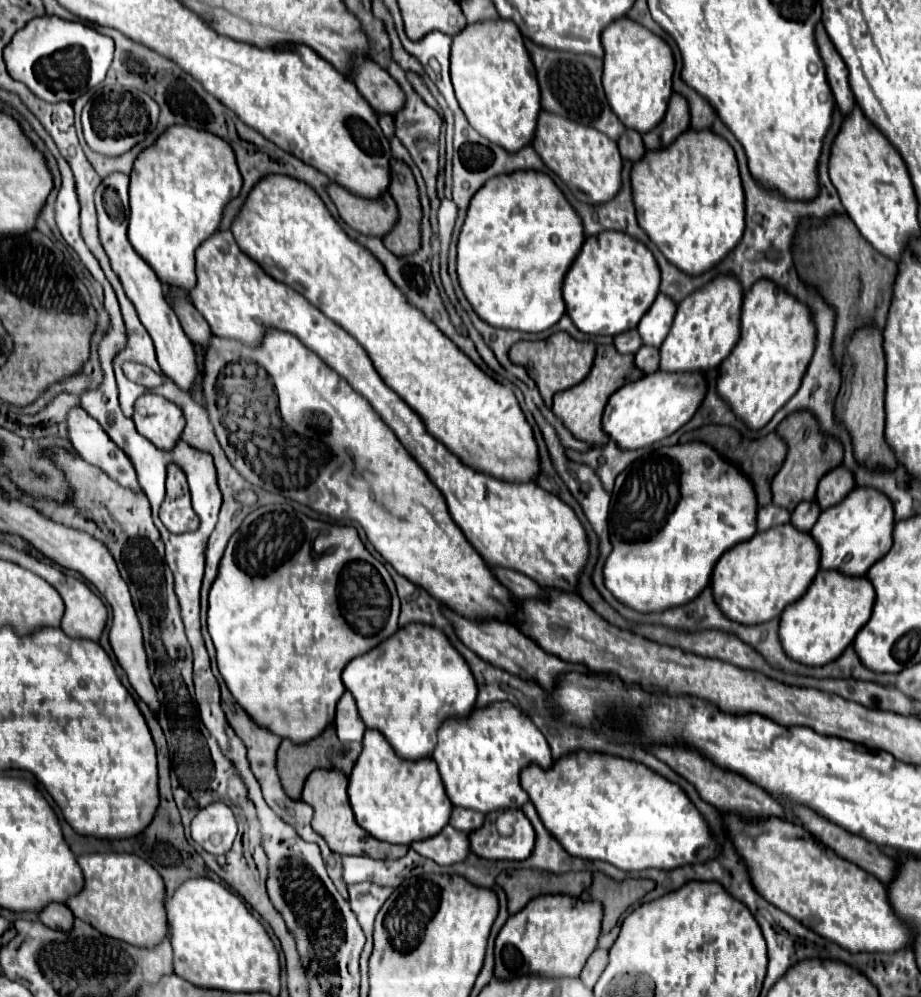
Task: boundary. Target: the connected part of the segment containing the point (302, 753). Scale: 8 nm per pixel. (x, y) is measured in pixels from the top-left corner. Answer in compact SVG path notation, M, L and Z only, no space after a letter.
M328 726L318 738L314 738L308 744L302 744L302 746L292 744L290 740L282 740L282 744L278 748L278 756L276 756L276 768L278 768L278 776L280 776L280 782L282 782L286 796L292 800L298 800L302 786L304 786L304 778L316 768L324 768L324 770L334 768L334 770L340 770L346 776L350 776L350 772L352 772L352 768L360 756L360 750L362 750L362 744L358 744L358 742L342 744L336 736L334 726Z

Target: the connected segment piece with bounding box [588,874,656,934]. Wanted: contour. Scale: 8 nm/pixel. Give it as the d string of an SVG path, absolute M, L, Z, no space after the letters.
M594 874L592 886L588 890L592 900L598 900L604 908L604 918L602 918L602 934L608 934L618 918L626 912L628 906L638 902L644 894L648 894L656 884L652 880L624 880L624 882L614 882L606 878L604 874Z

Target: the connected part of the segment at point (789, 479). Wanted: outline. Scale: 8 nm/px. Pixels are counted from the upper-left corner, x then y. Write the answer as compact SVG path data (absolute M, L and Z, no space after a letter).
M796 412L788 416L776 428L776 434L786 442L788 456L772 480L772 504L782 506L784 510L794 510L800 502L814 500L820 478L842 464L842 446L836 440L822 436L816 418L808 412Z

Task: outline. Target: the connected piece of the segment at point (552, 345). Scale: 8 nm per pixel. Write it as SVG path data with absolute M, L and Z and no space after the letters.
M556 332L548 340L538 340L538 342L518 342L510 348L510 360L522 368L526 368L528 376L536 382L544 404L550 408L552 406L552 396L556 392L568 390L576 384L580 384L594 360L594 344L592 342L576 342L570 338L566 332Z

